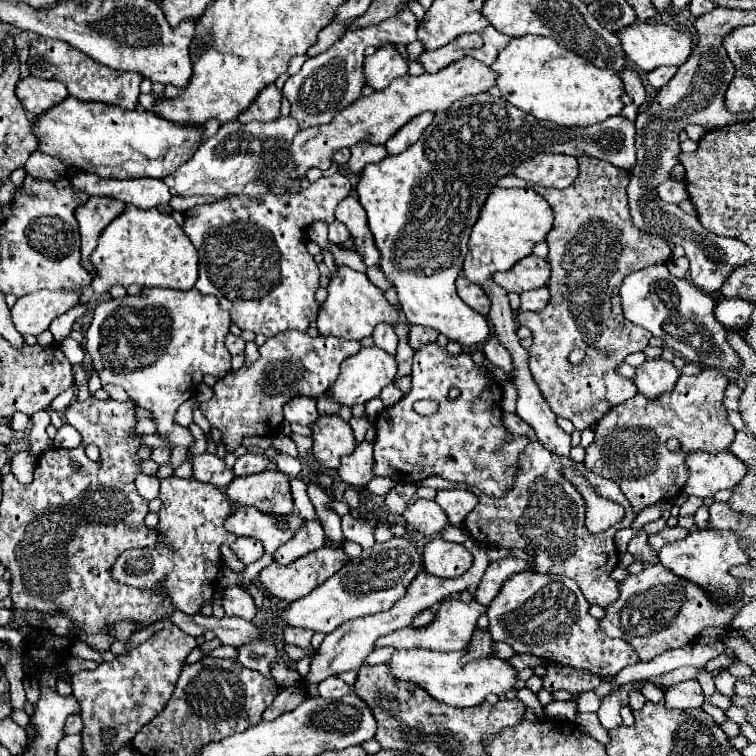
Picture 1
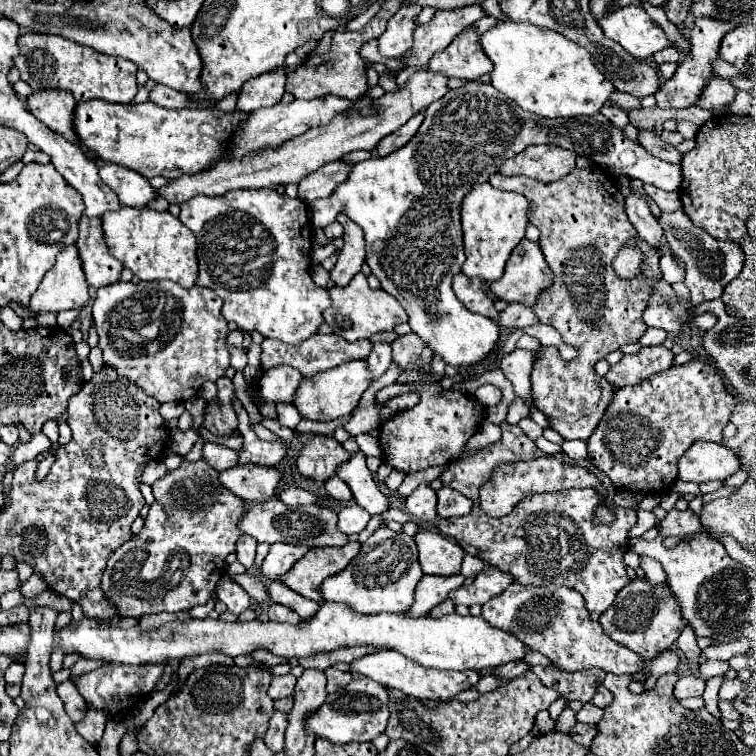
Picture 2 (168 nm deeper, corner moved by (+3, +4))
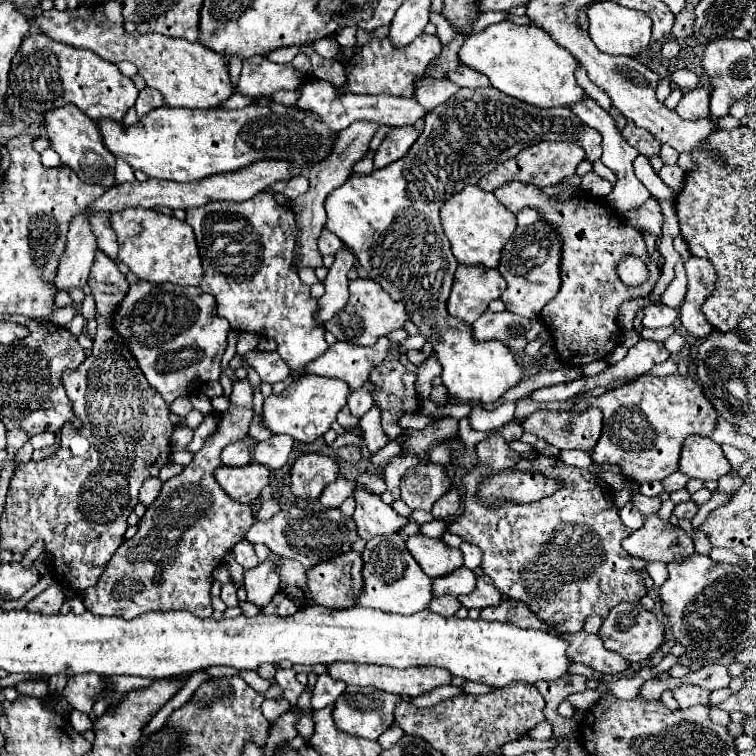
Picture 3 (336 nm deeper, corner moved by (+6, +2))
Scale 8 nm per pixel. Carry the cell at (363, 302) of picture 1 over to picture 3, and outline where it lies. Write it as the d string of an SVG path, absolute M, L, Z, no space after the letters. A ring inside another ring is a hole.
M361 278L351 280L349 292L351 296L347 306L341 312L337 312L337 316L333 316L329 322L325 322L325 330L329 330L341 342L369 346L369 344L375 344L377 338L389 334L391 330L403 328L403 324L409 320L405 306L401 302L391 300L391 296L373 280L361 280Z

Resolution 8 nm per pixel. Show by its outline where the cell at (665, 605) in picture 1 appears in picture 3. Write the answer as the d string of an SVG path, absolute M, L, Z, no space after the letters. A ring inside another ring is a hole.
M621 602L615 608L611 608L609 616L603 620L599 636L605 648L621 654L631 664L641 664L641 660L647 660L665 642L665 628L653 612L643 608L641 602Z

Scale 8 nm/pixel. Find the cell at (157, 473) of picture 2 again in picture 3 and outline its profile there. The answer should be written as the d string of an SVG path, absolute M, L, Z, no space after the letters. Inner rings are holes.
M147 478L145 480L145 484L141 486L141 490L139 490L139 502L143 502L145 506L149 506L149 504L153 504L153 500L157 498L157 494L159 494L159 490L161 490L161 480L159 478Z

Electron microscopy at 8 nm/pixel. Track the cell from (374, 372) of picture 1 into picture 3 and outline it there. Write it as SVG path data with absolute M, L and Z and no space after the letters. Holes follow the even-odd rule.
M305 374L291 382L279 396L271 394L263 404L263 422L273 434L289 434L299 442L313 442L323 436L335 422L341 408L347 406L349 384L339 378Z

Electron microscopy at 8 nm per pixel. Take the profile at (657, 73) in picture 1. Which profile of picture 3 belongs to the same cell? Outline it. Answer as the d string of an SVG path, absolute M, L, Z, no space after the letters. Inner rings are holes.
M667 40L667 42L661 46L661 58L663 58L663 60L673 60L673 58L677 58L679 50L681 50L681 46L679 46L675 40Z

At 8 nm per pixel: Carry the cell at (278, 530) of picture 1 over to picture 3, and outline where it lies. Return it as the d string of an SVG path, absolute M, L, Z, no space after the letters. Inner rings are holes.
M291 506L277 512L271 520L265 522L255 520L255 524L249 528L245 538L251 544L265 544L273 554L279 554L283 558L293 558L301 562L305 568L311 568L321 560L349 552L351 544L357 540L357 528L355 522L343 518L339 510L329 508L317 514L307 514L305 510Z

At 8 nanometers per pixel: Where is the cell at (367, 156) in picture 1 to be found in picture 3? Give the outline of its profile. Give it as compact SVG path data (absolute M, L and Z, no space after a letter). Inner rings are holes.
M295 176L293 180L281 182L281 184L273 184L273 188L267 188L269 192L283 192L289 200L295 200L297 196L305 194L309 190L309 178L307 176Z

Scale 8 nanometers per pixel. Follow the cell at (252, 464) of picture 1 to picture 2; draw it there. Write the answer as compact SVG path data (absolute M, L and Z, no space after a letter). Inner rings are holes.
M236 402L238 412L238 430L244 438L244 446L240 450L240 464L260 464L260 466L276 466L286 458L288 442L286 440L274 440L264 442L250 430L250 418L242 402Z

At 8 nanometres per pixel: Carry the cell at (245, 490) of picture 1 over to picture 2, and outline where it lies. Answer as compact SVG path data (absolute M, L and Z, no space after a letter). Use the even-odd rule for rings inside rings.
M258 464L234 466L220 472L220 482L238 498L262 502L276 494L280 472L276 468L264 468Z

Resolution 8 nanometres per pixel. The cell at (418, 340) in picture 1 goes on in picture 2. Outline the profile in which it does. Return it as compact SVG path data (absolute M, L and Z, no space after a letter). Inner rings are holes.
M406 334L398 336L392 344L392 360L398 364L398 368L404 370L422 370L424 366L432 364L434 352L428 348L428 344L418 334Z

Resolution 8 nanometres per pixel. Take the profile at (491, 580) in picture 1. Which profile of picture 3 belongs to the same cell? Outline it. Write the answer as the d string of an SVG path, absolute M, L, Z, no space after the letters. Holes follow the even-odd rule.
M479 576L477 578L477 588L467 594L467 596L459 596L459 602L465 608L485 608L485 606L495 606L501 602L501 592L495 588L493 580L489 576Z

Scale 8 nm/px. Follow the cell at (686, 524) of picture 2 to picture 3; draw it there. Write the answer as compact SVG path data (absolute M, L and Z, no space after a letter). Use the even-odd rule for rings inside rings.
M689 500L689 502L683 502L683 504L677 504L675 506L675 510L673 510L673 514L677 516L677 518L685 518L685 520L693 520L693 516L697 514L697 506Z

